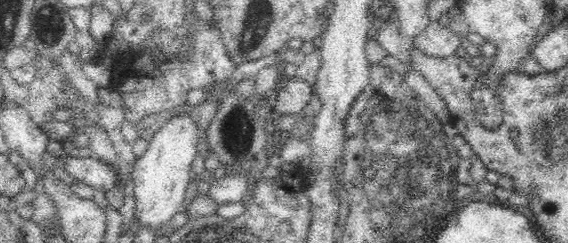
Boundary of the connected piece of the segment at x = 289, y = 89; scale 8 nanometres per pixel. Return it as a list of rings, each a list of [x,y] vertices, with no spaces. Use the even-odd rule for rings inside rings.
[[[296,77],[284,79],[276,93],[278,93],[278,101],[276,101],[276,109],[272,111],[272,117],[302,115],[304,109],[310,105],[310,99],[312,99],[310,85],[296,79]]]

